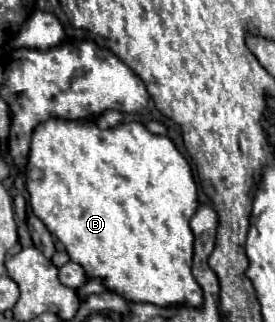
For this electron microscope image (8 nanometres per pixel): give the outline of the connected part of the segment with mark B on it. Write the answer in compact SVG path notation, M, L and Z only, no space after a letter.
M50 118L36 126L32 134L32 144L28 152L28 164L26 164L26 190L30 194L30 206L34 214L46 224L46 228L66 246L66 252L70 254L70 260L84 266L90 278L102 278L104 284L120 294L126 300L132 302L150 302L156 306L168 306L168 304L186 304L186 306L202 306L202 288L192 276L192 252L194 252L194 236L190 230L190 218L194 216L198 208L198 196L196 196L196 182L192 178L190 164L186 158L178 152L174 142L168 136L158 136L146 130L140 122L122 122L114 128L100 130L94 122L86 120L62 120L62 118Z

